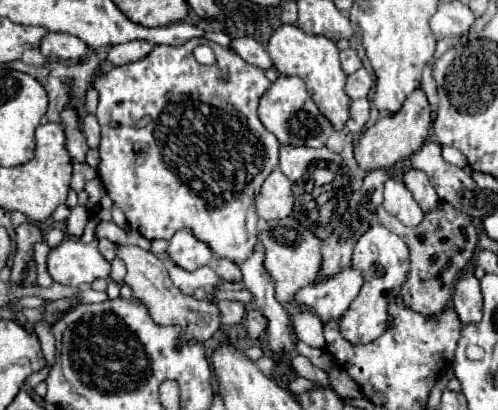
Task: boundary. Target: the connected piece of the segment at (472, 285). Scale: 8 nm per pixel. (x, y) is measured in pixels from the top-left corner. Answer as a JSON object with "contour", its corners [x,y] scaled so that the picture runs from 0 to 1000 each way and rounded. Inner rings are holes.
{"contour":[[[926,671],[910,705],[910,749],[926,788],[966,778],[966,695],[954,671]]]}

